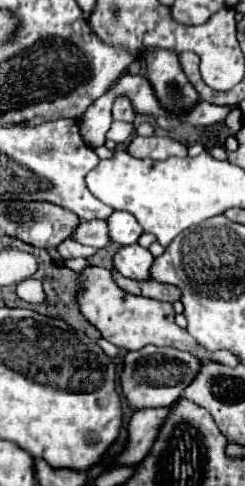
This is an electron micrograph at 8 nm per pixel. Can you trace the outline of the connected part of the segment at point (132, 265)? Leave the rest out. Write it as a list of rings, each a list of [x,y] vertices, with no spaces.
[[[127,245],[127,247],[121,247],[115,255],[115,269],[123,275],[123,277],[129,277],[129,279],[135,279],[135,281],[145,281],[145,279],[151,279],[151,265],[153,265],[153,255],[149,249],[141,247],[141,245]]]

